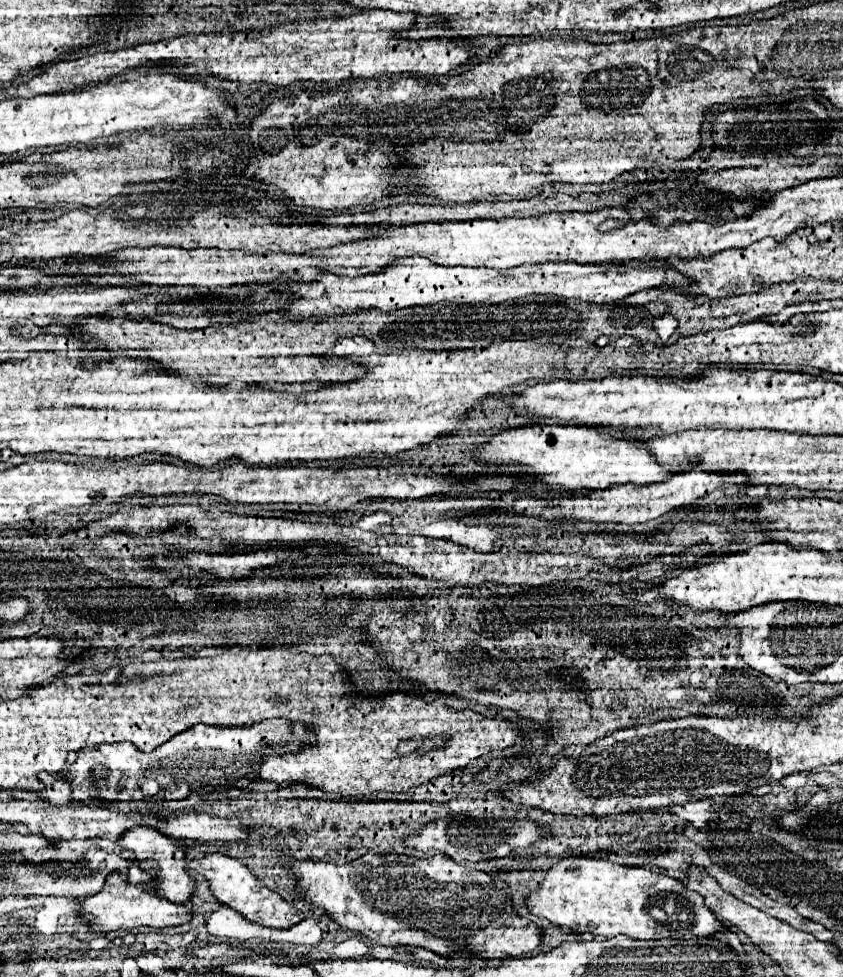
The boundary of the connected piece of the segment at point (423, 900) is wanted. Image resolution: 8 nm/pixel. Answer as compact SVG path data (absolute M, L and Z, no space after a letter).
M433 855L429 859L415 859L415 863L381 863L369 865L363 859L333 865L323 861L297 861L289 867L299 883L299 891L307 893L307 901L315 907L327 911L343 929L363 933L371 943L377 945L419 945L441 957L449 955L455 947L471 947L481 957L503 959L503 957L523 957L531 955L541 945L543 931L529 919L519 917L507 903L505 891L509 889L505 881L493 879L483 871L467 869L447 855Z

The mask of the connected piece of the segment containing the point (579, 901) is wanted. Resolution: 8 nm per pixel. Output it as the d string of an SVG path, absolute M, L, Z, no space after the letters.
M569 857L553 865L543 881L543 885L531 893L527 907L533 915L551 921L557 927L567 927L577 933L591 933L595 937L615 937L627 935L631 939L661 939L661 937L683 937L687 933L695 937L713 937L727 927L705 907L703 897L689 891L681 881L671 879L663 873L655 873L643 867L623 867L599 857Z

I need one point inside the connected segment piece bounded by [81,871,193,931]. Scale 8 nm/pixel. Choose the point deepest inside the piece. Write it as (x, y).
(119, 907)

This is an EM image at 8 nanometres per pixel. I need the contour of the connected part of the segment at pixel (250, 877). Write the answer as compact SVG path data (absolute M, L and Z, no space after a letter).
M209 853L201 859L197 859L195 865L189 865L189 869L201 873L209 881L211 891L219 899L219 903L239 911L243 917L247 917L249 921L253 921L257 925L271 927L271 929L289 929L295 923L305 919L305 915L301 911L297 911L291 903L287 903L275 891L267 889L261 881L257 881L255 875L239 859L227 857L223 853Z

